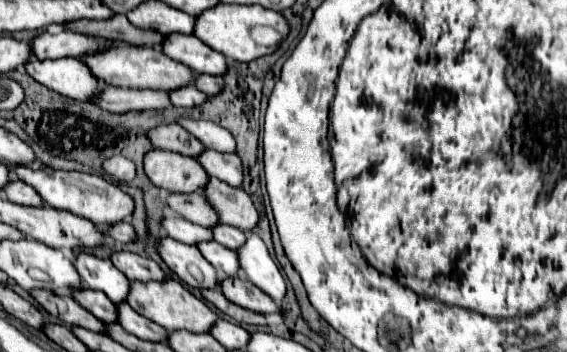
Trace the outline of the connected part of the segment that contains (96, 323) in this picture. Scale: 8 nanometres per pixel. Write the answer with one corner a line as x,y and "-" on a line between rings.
32,291
32,295
50,315
58,317
66,325
78,325
96,333
106,333
106,325
92,313
82,309
80,303
76,303
72,297
58,297
50,291

